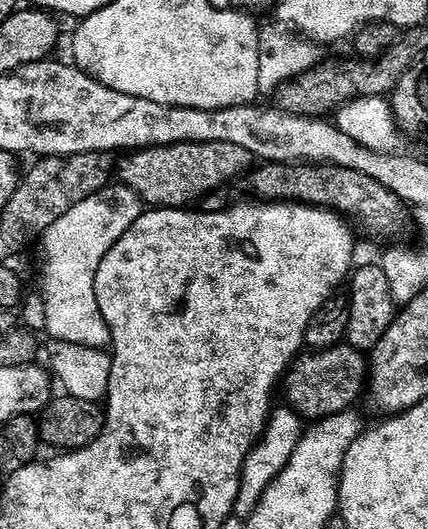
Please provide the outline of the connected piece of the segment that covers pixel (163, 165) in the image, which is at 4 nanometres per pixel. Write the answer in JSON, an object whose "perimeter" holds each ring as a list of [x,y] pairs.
{"perimeter":[[[176,141],[173,145],[148,145],[145,149],[134,149],[126,152],[119,161],[119,177],[130,194],[138,193],[149,207],[189,207],[200,199],[204,193],[220,187],[224,181],[244,174],[250,168],[251,154],[243,147],[226,141]]]}

